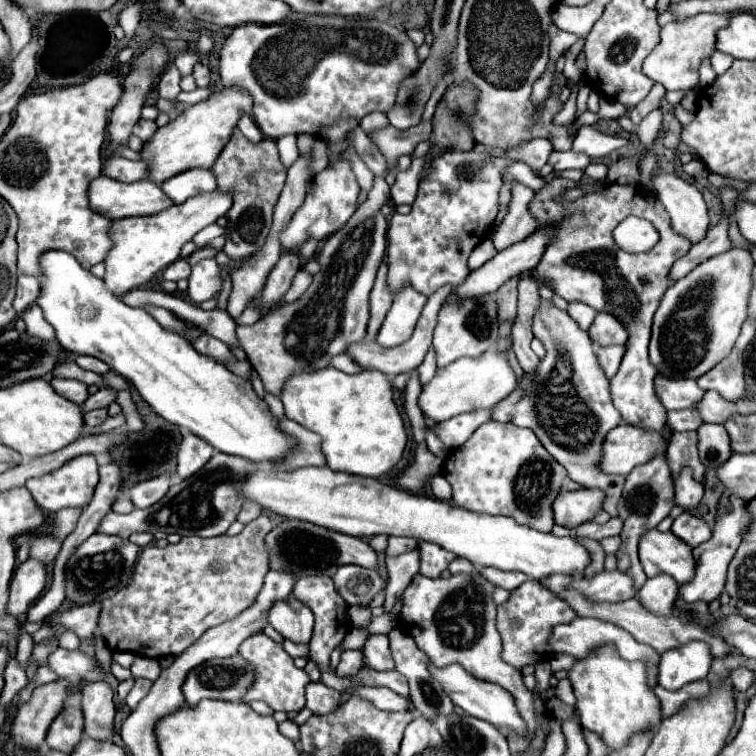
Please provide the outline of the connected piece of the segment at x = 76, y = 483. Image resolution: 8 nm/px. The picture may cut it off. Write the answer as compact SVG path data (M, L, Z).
M83 455L83 457L75 457L73 461L67 461L63 467L59 467L57 471L49 473L45 477L29 479L25 487L31 491L35 503L43 511L57 513L59 509L65 509L65 507L85 507L85 505L89 505L97 483L99 483L97 461L95 461L93 455Z

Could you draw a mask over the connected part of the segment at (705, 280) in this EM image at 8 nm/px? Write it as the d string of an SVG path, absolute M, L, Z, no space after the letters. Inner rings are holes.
M731 247L725 253L703 261L665 291L653 317L649 345L651 363L661 375L671 379L697 379L731 353L741 325L747 319L747 303L753 289L753 265L747 249Z

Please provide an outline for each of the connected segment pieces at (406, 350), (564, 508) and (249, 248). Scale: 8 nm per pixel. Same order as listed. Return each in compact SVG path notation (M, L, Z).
M443 285L429 297L429 301L427 301L427 305L425 305L425 309L423 309L423 313L421 313L421 317L419 317L419 323L417 323L417 327L415 327L415 333L413 333L413 337L411 337L407 343L387 349L387 347L377 345L377 341L359 341L359 343L353 343L353 345L347 349L347 355L349 355L355 363L359 363L361 367L383 371L383 373L389 375L389 377L399 375L399 373L409 373L409 371L417 369L417 367L421 365L421 361L423 361L423 357L425 357L429 345L431 345L433 329L435 329L435 325L437 325L437 313L439 313L443 302L452 291L453 287L451 285Z
M601 489L561 491L553 503L555 523L573 529L585 521L591 521L599 511L603 511L603 501L605 493Z
M237 127L229 143L223 147L219 157L215 159L211 171L217 179L217 189L233 197L233 207L225 215L227 217L227 227L225 227L227 243L223 251L229 255L229 259L241 261L261 249L265 235L271 229L273 205L277 203L277 197L281 195L287 171L279 159L279 151L273 139L251 143Z

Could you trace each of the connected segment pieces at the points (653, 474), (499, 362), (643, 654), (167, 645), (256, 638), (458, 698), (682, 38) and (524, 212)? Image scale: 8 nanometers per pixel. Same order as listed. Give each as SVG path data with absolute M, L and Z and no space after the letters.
M665 451L657 453L651 461L647 461L645 465L635 467L627 479L625 479L625 487L623 487L623 495L619 501L619 517L623 519L623 531L621 531L621 549L617 551L617 567L623 573L629 573L629 577L633 577L633 585L635 591L641 589L641 585L647 581L645 571L641 569L639 557L637 557L637 543L639 537L657 527L673 509L675 501L673 501L673 477L671 477L671 469L667 465L667 457Z
M489 349L481 357L475 359L463 357L447 365L445 369L437 369L435 377L427 385L423 385L423 391L419 395L419 407L425 417L429 417L435 423L441 423L461 413L491 409L499 401L503 401L515 387L517 387L517 377L507 361L507 355Z
M575 617L571 623L563 623L563 625L557 625L549 637L549 649L551 653L569 653L573 657L587 657L593 649L605 645L605 643L613 643L619 651L619 655L625 659L625 661L643 661L645 665L647 663L659 663L661 661L661 655L651 649L649 645L643 645L643 643L637 643L629 633L625 633L621 627L613 625L613 623L605 623L605 621L599 621L599 619L591 619L591 617Z
M259 515L255 521L245 525L239 535L233 537L181 537L179 543L167 547L147 545L137 559L129 585L125 585L125 589L121 589L113 599L101 603L99 633L105 637L109 649L129 651L133 655L151 659L161 659L165 655L175 657L181 655L189 645L193 645L207 629L235 619L249 605L253 605L263 585L261 577L265 579L269 571L265 535L271 529L271 519L267 515Z
M259 631L241 643L239 655L253 665L255 673L255 683L249 687L249 693L241 697L241 701L251 703L253 699L259 699L265 701L273 711L285 711L285 713L301 711L305 707L305 685L309 683L309 677L303 669L293 665L293 659L289 657L289 653L285 653L281 643L275 643L263 631Z
M429 663L429 671L443 685L443 689L451 697L451 701L455 705L459 705L467 715L483 719L483 721L495 725L501 733L509 733L509 731L511 733L525 733L525 721L521 721L521 715L517 715L513 695L509 695L507 689L501 689L501 685L481 681L481 679L469 675L461 665L447 665L447 667L439 669L433 663Z
M699 13L685 21L669 23L661 29L661 41L659 45L649 53L649 57L643 63L643 73L665 85L667 91L689 91L699 83L699 65L703 57L713 55L715 51L715 33L717 29L725 27L729 23L729 13Z
M513 181L511 203L509 203L507 215L503 217L501 227L493 235L497 251L517 241L523 241L527 235L531 235L537 229L537 221L533 221L533 215L529 213L529 201L533 199L533 193L535 193L533 189L525 187L523 183Z

